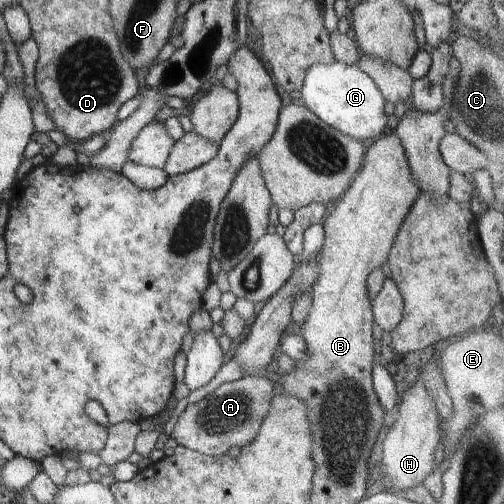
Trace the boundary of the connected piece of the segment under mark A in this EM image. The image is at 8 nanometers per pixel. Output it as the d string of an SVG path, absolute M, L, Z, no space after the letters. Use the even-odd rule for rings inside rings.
M258 374L244 375L240 380L218 386L200 402L188 405L179 417L171 438L176 439L178 445L212 457L228 453L232 446L245 447L254 440L269 412L275 396L271 383Z

